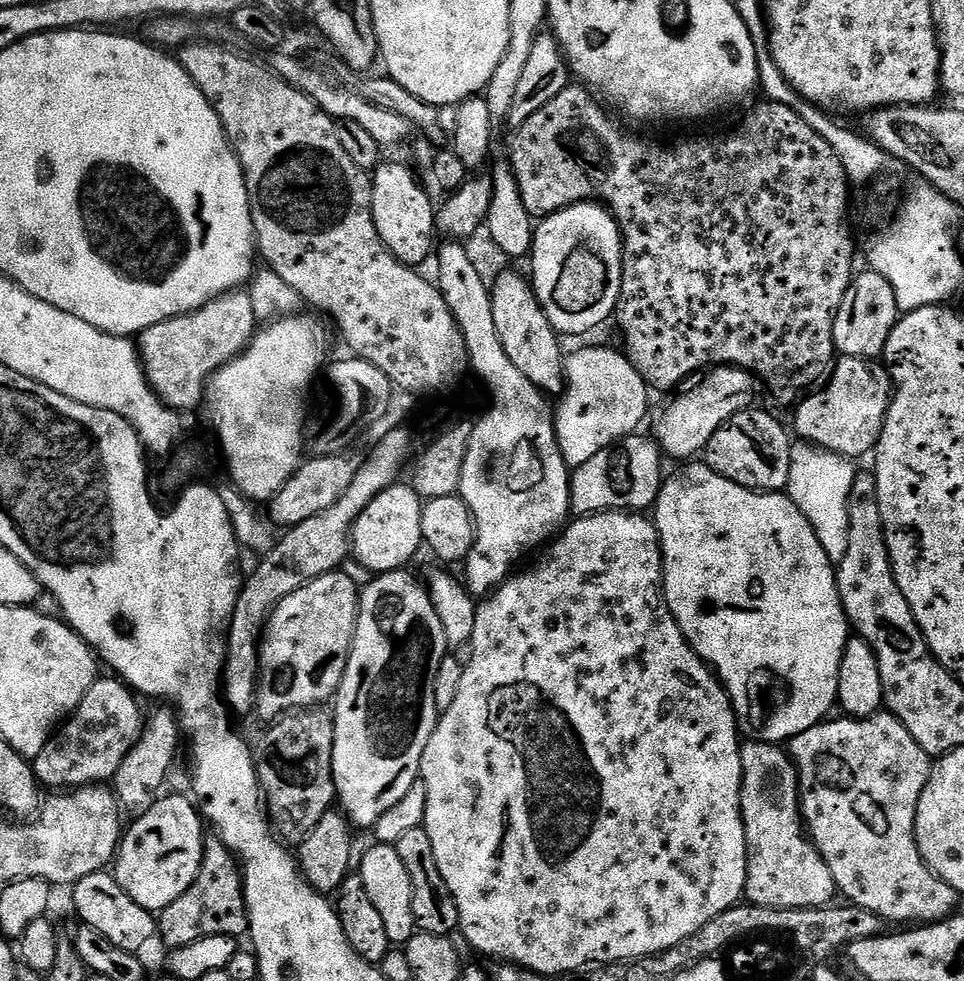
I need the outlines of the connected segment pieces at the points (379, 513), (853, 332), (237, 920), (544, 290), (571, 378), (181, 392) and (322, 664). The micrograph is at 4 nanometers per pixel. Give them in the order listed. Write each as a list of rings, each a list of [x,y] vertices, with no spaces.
[[[397,482],[378,494],[374,502],[362,510],[356,519],[356,527],[352,529],[350,548],[355,558],[373,574],[394,572],[408,566],[424,543],[422,508],[422,500],[414,488],[404,482]]]
[[[871,270],[857,275],[842,298],[842,306],[838,306],[838,314],[834,322],[834,342],[840,356],[852,356],[855,360],[871,360],[883,357],[884,347],[901,317],[898,300],[894,298],[894,288],[882,274]]]
[[[208,838],[204,841],[204,856],[200,862],[194,882],[182,898],[170,902],[164,911],[158,916],[158,940],[159,943],[168,944],[169,949],[181,948],[190,942],[198,942],[202,938],[211,936],[230,936],[233,938],[243,937],[248,931],[248,911],[244,906],[244,883],[242,872],[238,862],[225,844],[215,838]]]
[[[599,202],[572,204],[535,225],[530,283],[557,334],[580,336],[613,319],[624,277],[623,254],[620,228]]]
[[[580,348],[566,360],[564,401],[554,412],[556,440],[569,469],[576,469],[594,454],[611,449],[612,445],[631,436],[648,412],[650,389],[628,361],[623,351],[612,348]]]
[[[244,290],[226,292],[217,300],[211,300],[206,306],[202,306],[190,314],[158,322],[158,326],[150,326],[138,336],[140,363],[144,366],[148,385],[169,408],[185,410],[184,408],[196,408],[199,404],[201,407],[212,375],[239,356],[251,344],[252,337],[256,335],[257,331],[258,321],[255,318],[254,307],[251,305],[249,293]]]
[[[339,570],[327,572],[312,580],[304,588],[294,590],[286,598],[276,603],[272,615],[268,617],[260,638],[260,679],[258,696],[276,714],[287,714],[293,710],[303,710],[324,706],[335,697],[346,674],[348,655],[352,649],[352,639],[356,633],[356,613],[360,611],[360,592],[350,582],[346,574]]]

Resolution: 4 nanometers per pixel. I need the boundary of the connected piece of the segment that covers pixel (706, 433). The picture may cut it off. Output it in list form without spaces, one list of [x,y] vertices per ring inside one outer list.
[[[716,366],[707,376],[708,381],[705,384],[698,385],[693,392],[681,391],[681,396],[677,400],[672,400],[665,406],[654,433],[654,439],[665,457],[673,456],[676,460],[684,460],[680,462],[688,462],[699,457],[710,438],[726,421],[734,418],[734,414],[757,403],[758,381],[752,373],[745,372],[742,368]]]

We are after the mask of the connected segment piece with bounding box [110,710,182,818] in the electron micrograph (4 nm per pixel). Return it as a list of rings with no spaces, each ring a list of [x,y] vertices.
[[[175,711],[156,712],[152,717],[143,721],[140,737],[136,745],[122,758],[115,776],[110,781],[110,787],[116,793],[117,805],[125,817],[135,818],[146,814],[150,806],[156,803],[161,795],[160,787],[172,768],[172,759],[176,756],[176,746],[182,741],[182,733]]]

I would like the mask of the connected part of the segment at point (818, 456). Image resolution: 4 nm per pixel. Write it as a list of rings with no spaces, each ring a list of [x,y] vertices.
[[[796,446],[792,450],[790,466],[790,495],[794,503],[806,514],[818,534],[818,542],[833,562],[846,558],[848,549],[848,499],[850,486],[856,481],[857,465],[851,459],[815,446]]]

